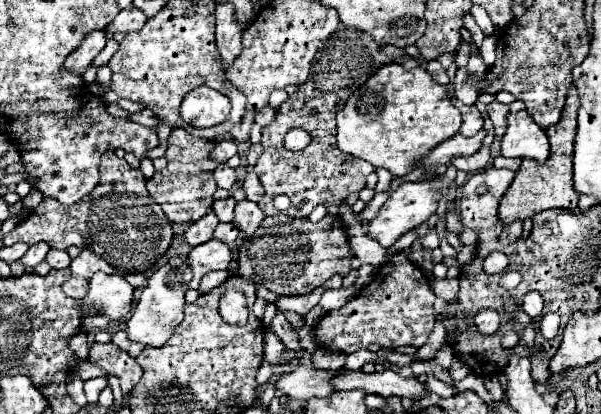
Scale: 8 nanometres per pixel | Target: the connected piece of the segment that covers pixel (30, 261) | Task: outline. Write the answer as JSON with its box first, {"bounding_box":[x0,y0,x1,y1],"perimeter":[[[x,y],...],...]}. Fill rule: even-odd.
{"bounding_box":[19,242,49,268],"perimeter":[[[43,242],[33,244],[19,262],[21,262],[25,268],[35,268],[37,264],[41,264],[41,262],[45,260],[45,254],[47,254],[47,252],[49,252],[49,246],[47,246],[47,244],[43,244]]]}

